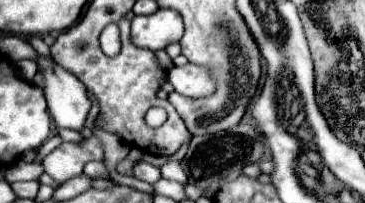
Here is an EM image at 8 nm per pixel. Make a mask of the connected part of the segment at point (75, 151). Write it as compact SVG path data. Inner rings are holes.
M97 137L85 139L83 145L61 143L43 159L43 167L57 183L65 183L71 177L81 175L89 161L103 161L103 147Z

